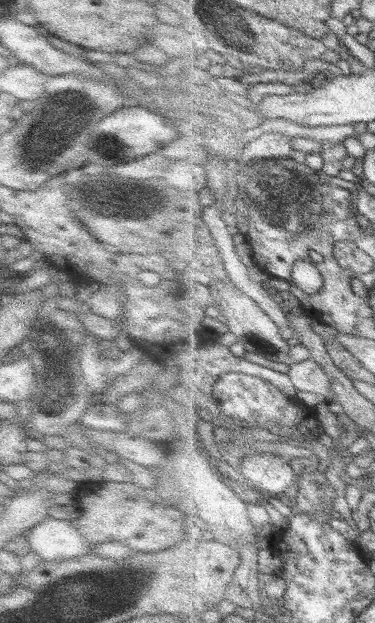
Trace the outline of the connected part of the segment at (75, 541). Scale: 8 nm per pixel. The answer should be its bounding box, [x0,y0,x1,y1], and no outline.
[27,517,95,562]

